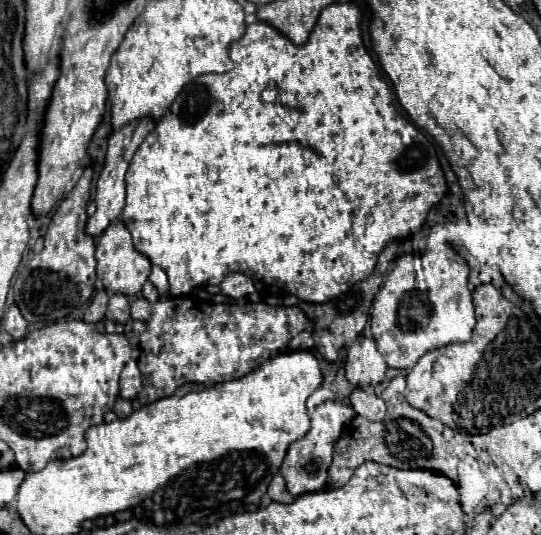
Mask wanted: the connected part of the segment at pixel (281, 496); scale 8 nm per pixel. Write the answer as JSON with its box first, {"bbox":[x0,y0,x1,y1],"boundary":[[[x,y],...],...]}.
{"bbox":[266,474,294,502],"boundary":[[[276,474],[276,476],[272,478],[272,482],[270,482],[268,490],[266,490],[266,496],[268,496],[270,500],[274,500],[274,502],[292,502],[292,500],[294,500],[294,498],[286,492],[286,488],[284,488],[282,474]]]}

